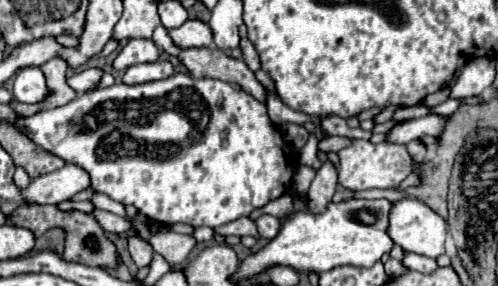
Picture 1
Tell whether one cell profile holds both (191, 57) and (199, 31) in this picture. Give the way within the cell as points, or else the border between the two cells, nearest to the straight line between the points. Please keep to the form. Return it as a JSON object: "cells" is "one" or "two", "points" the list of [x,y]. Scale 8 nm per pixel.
{"cells":"two","points":[[168,30],[168,36],[169,39],[172,39],[173,47],[186,49],[193,47],[210,47],[213,45]]}

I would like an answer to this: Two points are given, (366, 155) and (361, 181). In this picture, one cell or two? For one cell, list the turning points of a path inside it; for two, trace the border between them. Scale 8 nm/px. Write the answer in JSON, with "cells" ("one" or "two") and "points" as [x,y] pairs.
{"cells":"one","points":[[366,166]]}

